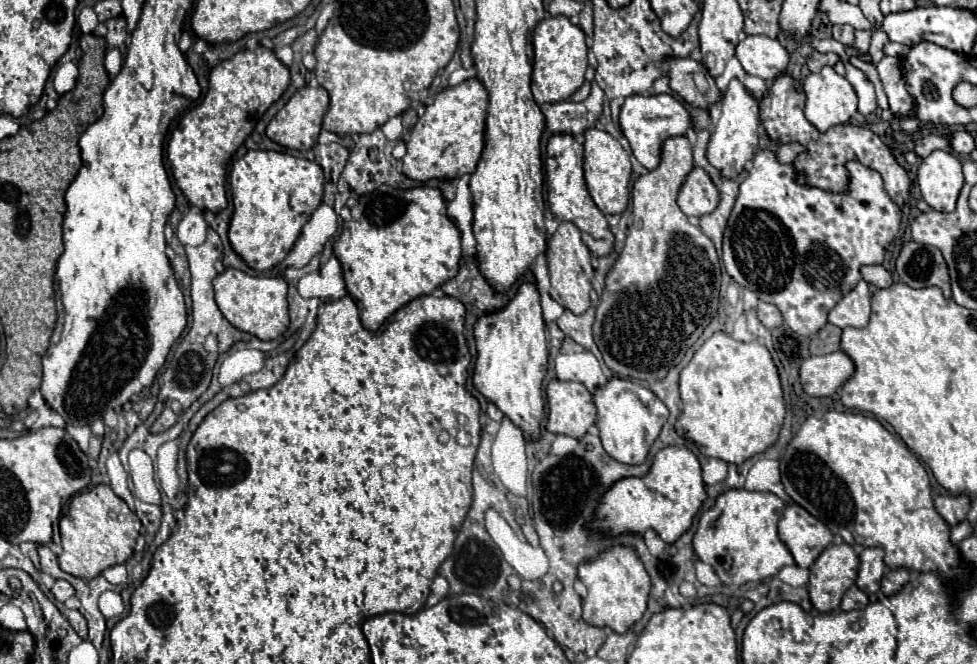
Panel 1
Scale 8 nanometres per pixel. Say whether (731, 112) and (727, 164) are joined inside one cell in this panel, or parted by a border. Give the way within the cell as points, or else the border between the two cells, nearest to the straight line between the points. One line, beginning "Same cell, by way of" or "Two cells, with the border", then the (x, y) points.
Same cell, by way of (723, 125), (723, 144), (728, 158)

